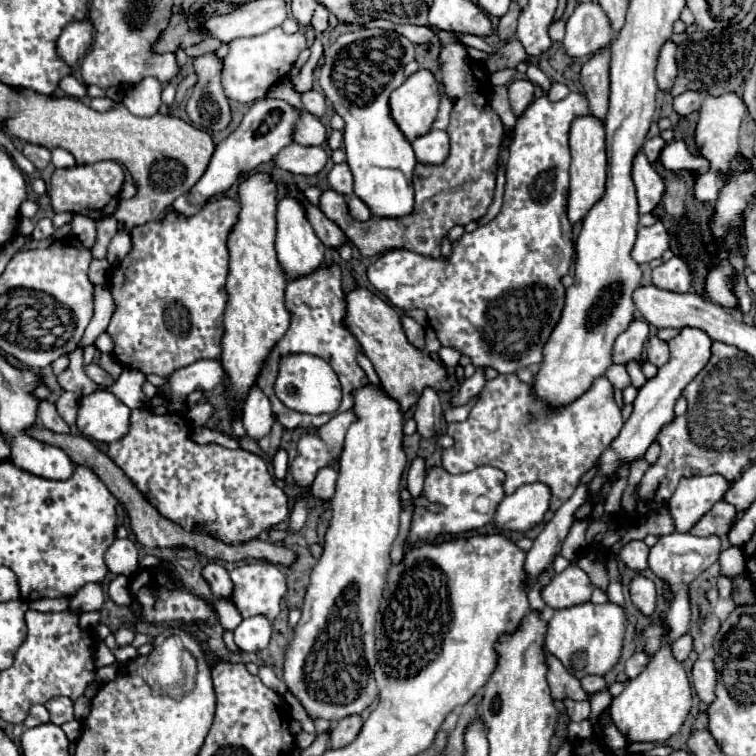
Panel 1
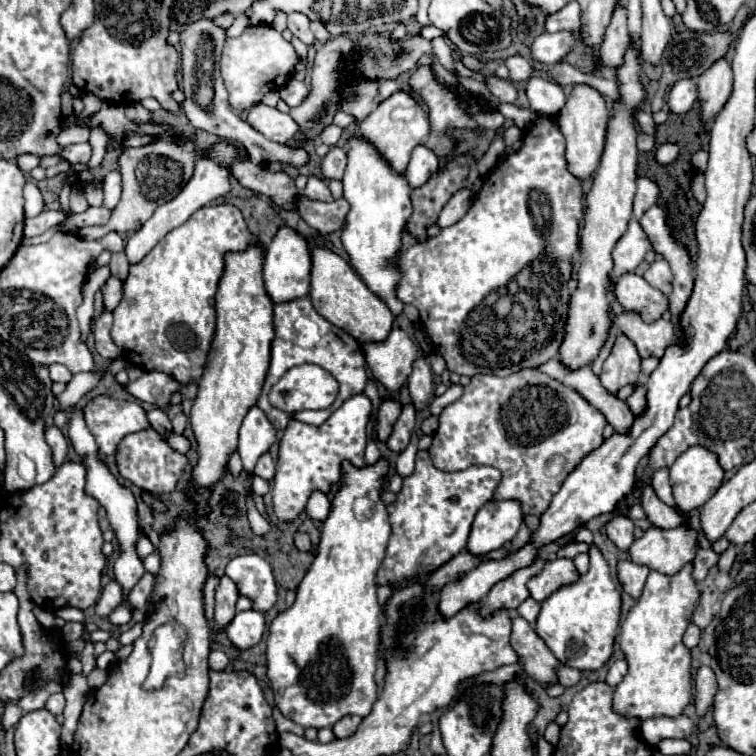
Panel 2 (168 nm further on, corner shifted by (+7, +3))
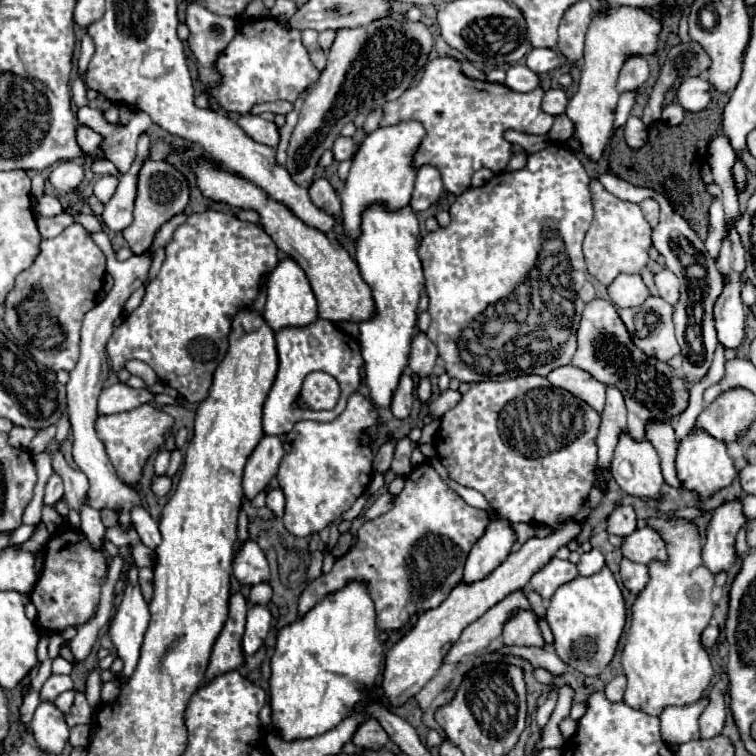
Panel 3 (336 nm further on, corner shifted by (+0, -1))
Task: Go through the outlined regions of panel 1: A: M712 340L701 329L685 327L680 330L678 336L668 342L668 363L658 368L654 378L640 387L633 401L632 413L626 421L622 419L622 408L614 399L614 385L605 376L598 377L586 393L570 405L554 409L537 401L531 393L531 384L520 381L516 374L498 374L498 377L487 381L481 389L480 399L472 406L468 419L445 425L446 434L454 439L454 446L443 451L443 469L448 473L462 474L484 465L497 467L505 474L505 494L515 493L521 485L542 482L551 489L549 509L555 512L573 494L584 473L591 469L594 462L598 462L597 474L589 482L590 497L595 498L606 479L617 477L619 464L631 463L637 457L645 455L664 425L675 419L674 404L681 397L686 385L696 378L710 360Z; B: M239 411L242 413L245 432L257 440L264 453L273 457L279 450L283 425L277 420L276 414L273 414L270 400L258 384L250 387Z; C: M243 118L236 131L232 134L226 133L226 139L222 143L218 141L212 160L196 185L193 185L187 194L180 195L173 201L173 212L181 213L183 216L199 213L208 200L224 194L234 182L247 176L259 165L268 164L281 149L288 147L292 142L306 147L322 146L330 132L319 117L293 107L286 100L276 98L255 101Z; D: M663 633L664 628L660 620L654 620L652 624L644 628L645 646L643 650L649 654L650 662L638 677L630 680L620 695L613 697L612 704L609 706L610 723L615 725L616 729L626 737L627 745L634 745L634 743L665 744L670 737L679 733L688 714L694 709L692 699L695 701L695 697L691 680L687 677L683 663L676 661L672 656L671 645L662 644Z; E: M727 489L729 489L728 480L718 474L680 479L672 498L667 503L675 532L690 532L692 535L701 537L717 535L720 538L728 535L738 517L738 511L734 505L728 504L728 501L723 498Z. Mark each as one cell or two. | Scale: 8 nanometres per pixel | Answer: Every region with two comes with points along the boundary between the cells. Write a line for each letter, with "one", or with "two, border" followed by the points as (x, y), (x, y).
A: two, border (625, 421), (618, 434), (599, 455), (598, 461)
B: two, border (273, 414), (270, 431), (257, 440)
C: two, border (303, 111), (296, 122), (292, 134), (293, 141)
D: one
E: two, border (723, 498), (720, 498), (689, 531)

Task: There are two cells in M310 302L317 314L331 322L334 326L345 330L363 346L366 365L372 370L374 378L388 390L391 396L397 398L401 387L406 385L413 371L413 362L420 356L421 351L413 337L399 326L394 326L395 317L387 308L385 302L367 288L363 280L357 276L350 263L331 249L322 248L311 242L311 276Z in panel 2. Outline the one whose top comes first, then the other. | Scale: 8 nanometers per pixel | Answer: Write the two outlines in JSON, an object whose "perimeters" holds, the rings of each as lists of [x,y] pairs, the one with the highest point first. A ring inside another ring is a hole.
{"perimeters":[[[[311,242],[310,302],[317,314],[334,326],[345,330],[361,344],[377,343],[385,340],[395,317],[385,302],[367,288],[357,276],[350,263],[331,249],[322,248]]],[[[394,326],[385,340],[367,342],[362,346],[366,365],[374,378],[397,398],[413,371],[413,362],[421,354],[414,338],[399,326]]]]}

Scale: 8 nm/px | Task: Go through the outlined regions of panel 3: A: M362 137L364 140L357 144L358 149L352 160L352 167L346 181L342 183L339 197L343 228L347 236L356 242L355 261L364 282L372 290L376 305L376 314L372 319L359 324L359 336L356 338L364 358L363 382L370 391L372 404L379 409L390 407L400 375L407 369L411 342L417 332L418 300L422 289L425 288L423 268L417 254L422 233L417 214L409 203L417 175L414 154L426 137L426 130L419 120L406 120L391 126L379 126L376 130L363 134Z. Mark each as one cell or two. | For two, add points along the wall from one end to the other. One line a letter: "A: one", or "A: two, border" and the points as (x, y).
A: two, border (408, 205), (392, 209), (382, 202), (370, 203), (360, 214), (359, 233), (355, 239)

